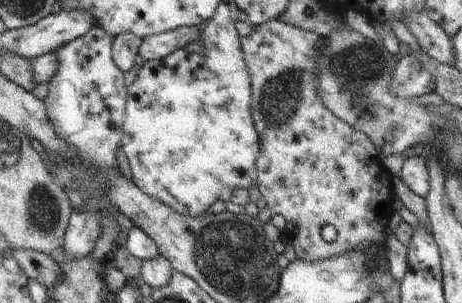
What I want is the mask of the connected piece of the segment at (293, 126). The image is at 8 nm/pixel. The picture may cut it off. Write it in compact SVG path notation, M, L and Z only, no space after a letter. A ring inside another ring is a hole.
M278 19L253 25L250 36L241 36L253 86L252 114L260 134L258 189L271 214L280 214L286 220L283 232L290 237L296 258L320 262L346 252L362 252L376 260L385 247L389 226L395 216L391 174L376 160L377 148L369 138L336 118L318 98L318 50L322 40L324 37L314 32ZM326 224L336 230L334 241L326 242L320 236L320 229Z

